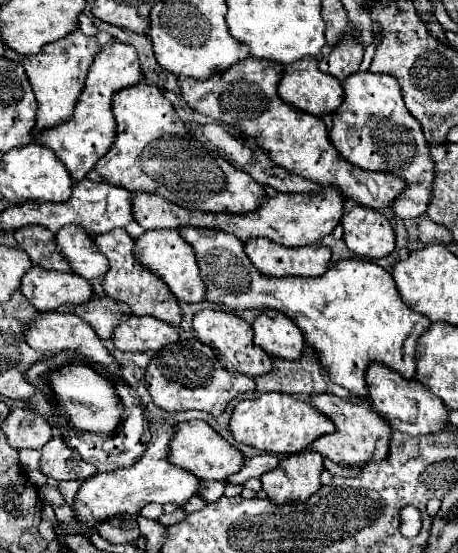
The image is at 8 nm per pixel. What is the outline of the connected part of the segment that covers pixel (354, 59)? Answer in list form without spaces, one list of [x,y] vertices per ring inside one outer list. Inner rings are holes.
[[[350,25],[348,31],[342,35],[342,39],[338,39],[338,43],[332,45],[330,53],[322,55],[322,61],[320,61],[322,71],[344,81],[348,75],[352,75],[360,69],[364,45],[356,37],[356,33],[360,33],[360,31],[354,25]]]

